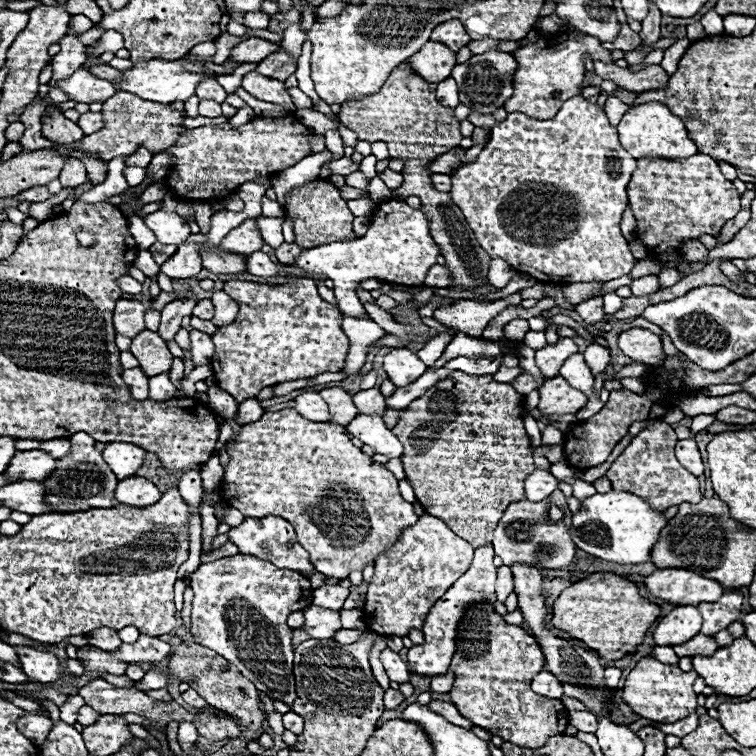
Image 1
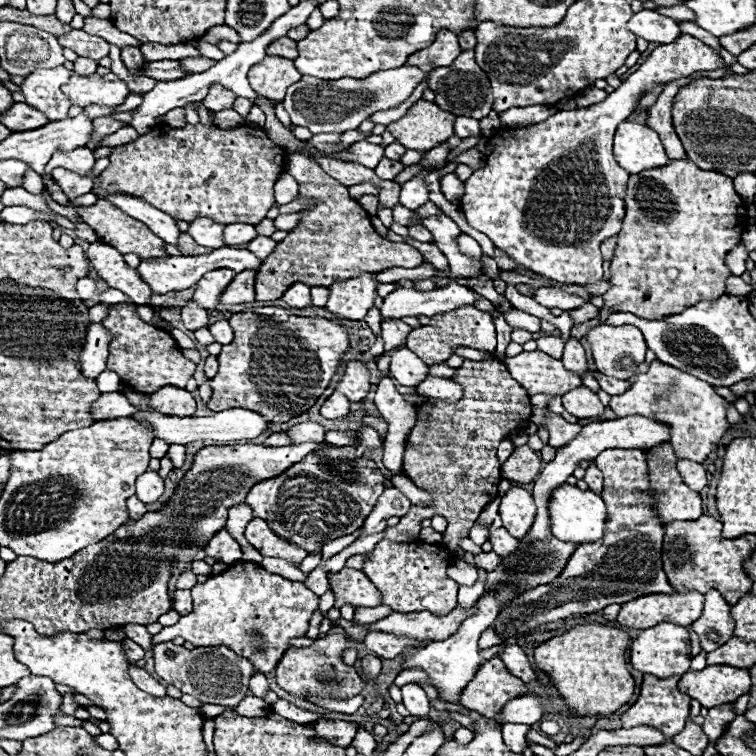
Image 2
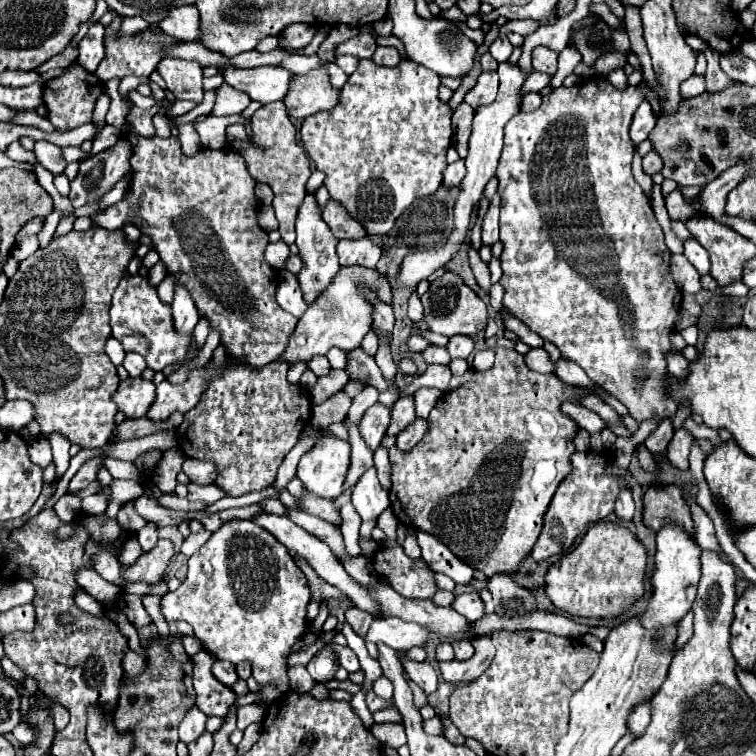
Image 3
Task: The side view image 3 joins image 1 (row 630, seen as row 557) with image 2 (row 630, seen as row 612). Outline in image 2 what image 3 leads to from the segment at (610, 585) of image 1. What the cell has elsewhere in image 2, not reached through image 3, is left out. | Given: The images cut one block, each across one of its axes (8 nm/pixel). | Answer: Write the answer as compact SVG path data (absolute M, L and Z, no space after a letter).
M580 624L544 642L534 650L536 666L548 674L550 682L576 716L612 716L634 694L634 680L626 668L630 636L624 630L604 624Z

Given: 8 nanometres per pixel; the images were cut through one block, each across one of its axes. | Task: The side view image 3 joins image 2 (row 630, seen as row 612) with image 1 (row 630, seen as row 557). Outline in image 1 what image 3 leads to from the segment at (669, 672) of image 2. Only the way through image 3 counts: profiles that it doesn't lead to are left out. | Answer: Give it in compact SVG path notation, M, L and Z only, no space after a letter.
M676 606L656 626L654 642L658 646L684 644L696 634L700 634L700 626L702 626L702 618L694 606Z

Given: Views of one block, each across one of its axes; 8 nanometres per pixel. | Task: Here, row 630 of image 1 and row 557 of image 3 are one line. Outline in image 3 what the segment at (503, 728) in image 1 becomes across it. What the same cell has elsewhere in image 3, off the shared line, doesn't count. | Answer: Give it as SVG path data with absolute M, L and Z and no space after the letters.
M498 348L496 350L496 362L494 362L494 366L490 370L486 370L486 372L474 372L472 378L466 384L462 384L460 388L456 388L452 392L446 392L446 396L442 396L436 402L434 410L430 412L430 432L424 436L424 440L420 440L410 452L400 452L394 446L390 448L390 462L392 462L390 500L392 500L392 510L394 510L396 518L402 524L406 524L408 528L418 528L418 530L424 530L424 532L436 536L464 564L474 566L474 570L484 572L488 578L494 576L494 574L514 574L514 572L520 572L522 570L522 564L524 564L524 558L532 552L532 546L536 544L536 540L538 540L538 536L542 532L542 520L544 520L544 514L548 510L548 504L550 504L550 500L552 500L558 484L568 474L568 470L572 470L572 466L568 466L568 458L574 452L572 438L578 432L578 424L560 410L560 404L564 400L578 402L578 398L582 394L590 394L590 392L588 390L582 390L582 388L574 388L574 386L564 384L556 374L534 372L534 370L530 370L524 364L524 356L522 354L516 354L516 350Z

